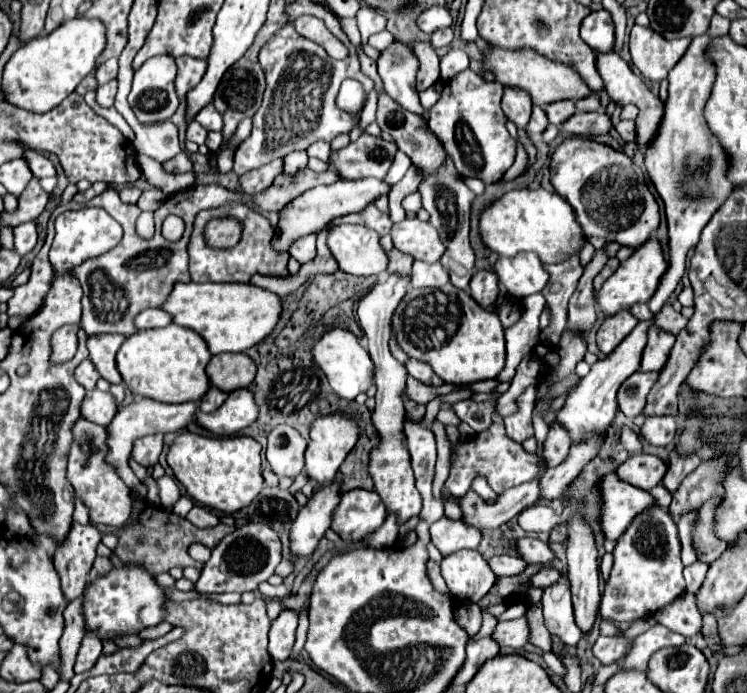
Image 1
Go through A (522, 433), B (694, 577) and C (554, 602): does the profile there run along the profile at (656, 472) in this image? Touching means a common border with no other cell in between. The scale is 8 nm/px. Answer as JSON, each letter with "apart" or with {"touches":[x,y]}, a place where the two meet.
{"A":"apart","B":"apart","C":"apart"}

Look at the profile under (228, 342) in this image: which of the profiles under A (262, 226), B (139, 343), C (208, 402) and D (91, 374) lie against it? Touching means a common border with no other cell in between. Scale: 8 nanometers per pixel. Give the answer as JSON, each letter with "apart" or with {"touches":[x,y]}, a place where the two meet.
{"A":{"touches":[219,282]},"B":{"touches":[197,333]},"C":"apart","D":"apart"}

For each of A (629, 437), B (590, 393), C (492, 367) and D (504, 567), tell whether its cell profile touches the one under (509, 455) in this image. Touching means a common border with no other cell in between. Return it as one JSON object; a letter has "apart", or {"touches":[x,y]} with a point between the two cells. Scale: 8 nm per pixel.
{"A":"apart","B":"apart","C":"apart","D":"apart"}

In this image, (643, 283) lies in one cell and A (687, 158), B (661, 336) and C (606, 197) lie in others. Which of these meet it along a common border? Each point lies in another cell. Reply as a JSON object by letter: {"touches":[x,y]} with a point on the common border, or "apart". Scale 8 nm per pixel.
{"A":{"touches":[660,281]},"B":"apart","C":{"touches":[644,241]}}

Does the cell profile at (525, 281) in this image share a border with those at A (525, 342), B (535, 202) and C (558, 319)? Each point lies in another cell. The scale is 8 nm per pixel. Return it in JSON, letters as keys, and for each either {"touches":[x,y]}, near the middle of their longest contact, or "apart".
{"A":{"touches":[530,295]},"B":{"touches":[523,252]},"C":{"touches":[547,276]}}

